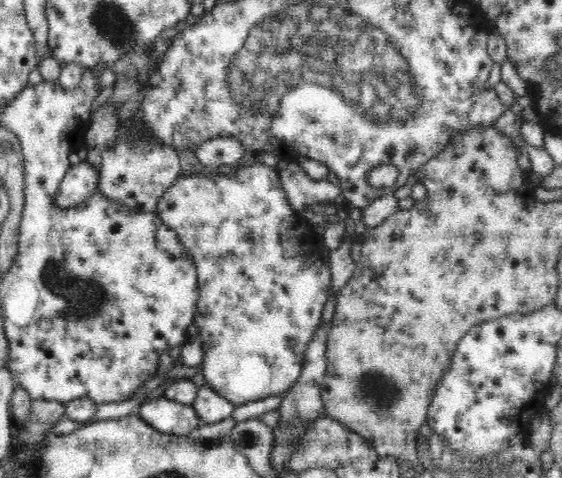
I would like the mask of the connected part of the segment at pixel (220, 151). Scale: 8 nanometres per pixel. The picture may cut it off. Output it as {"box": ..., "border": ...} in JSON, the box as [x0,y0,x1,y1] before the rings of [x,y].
{"box":[195,135,250,171],"border":[[[218,135],[196,145],[195,155],[202,167],[214,171],[222,165],[240,164],[250,158],[242,144],[229,135]]]}

